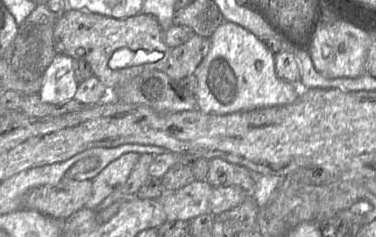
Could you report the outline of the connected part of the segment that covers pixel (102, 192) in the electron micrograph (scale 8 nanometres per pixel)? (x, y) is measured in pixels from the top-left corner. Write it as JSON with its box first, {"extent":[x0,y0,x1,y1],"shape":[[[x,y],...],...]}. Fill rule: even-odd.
{"extent":[85,153,140,210],"shape":[[[128,153],[109,163],[94,179],[92,194],[85,207],[96,210],[97,206],[119,185],[126,182],[137,164],[140,154]]]}

